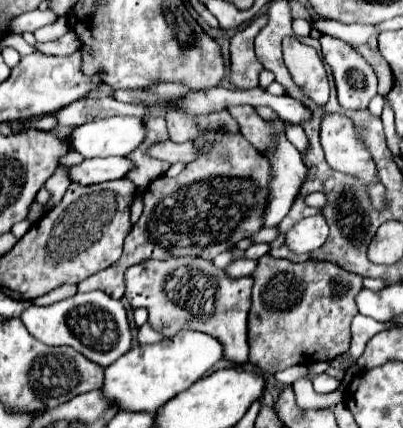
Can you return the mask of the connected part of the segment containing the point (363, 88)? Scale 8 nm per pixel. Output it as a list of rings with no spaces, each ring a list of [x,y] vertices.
[[[322,34],[320,44],[324,60],[334,74],[340,106],[350,110],[368,108],[368,102],[376,96],[378,88],[378,80],[372,66],[354,46],[338,38]]]

